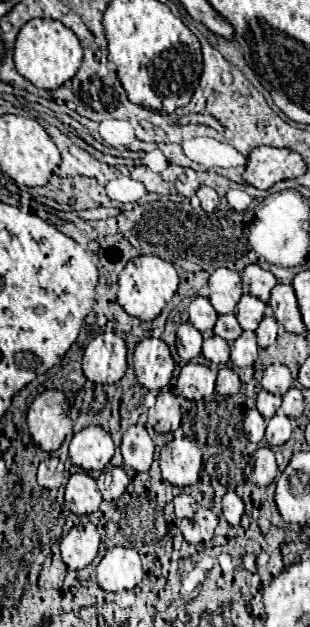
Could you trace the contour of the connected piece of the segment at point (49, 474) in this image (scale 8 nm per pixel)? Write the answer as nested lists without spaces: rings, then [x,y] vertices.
[[[56,457],[44,459],[38,467],[38,485],[46,489],[58,489],[64,481],[64,463]]]

